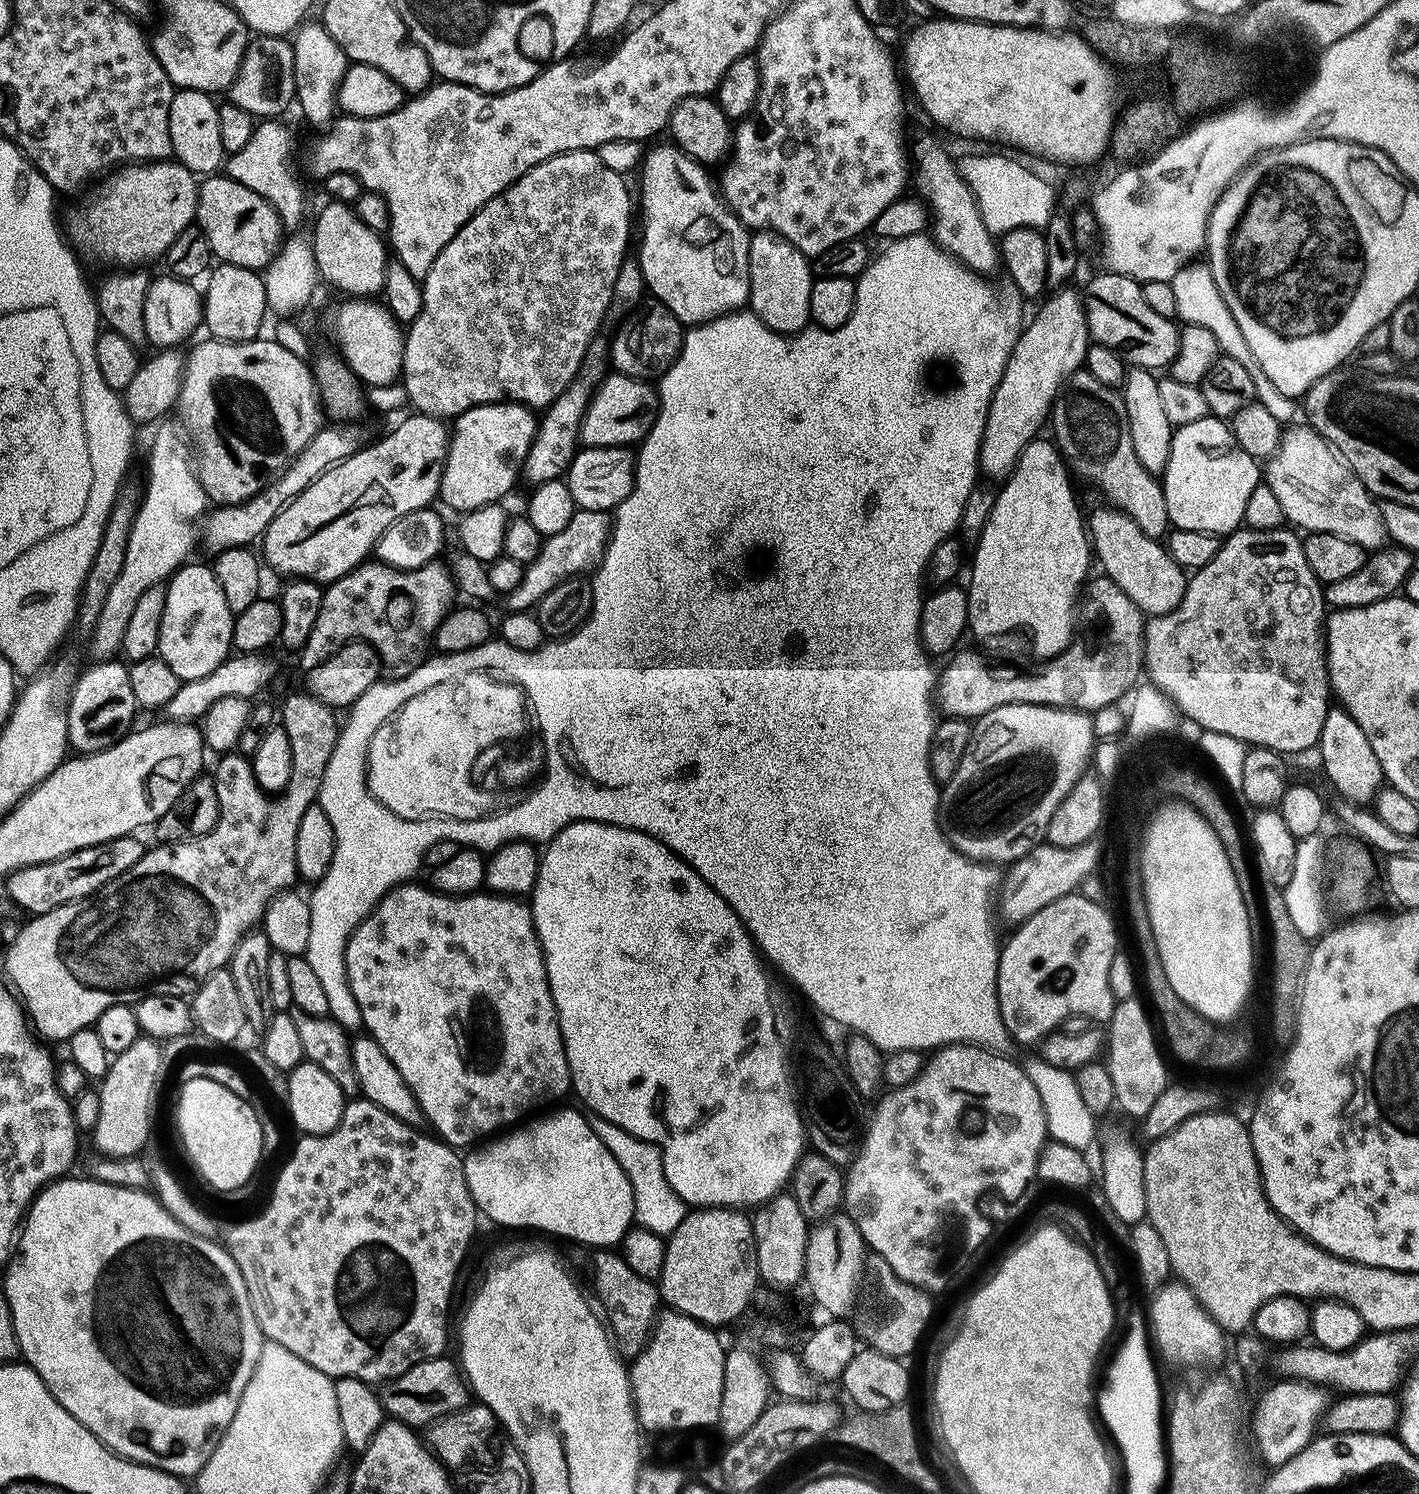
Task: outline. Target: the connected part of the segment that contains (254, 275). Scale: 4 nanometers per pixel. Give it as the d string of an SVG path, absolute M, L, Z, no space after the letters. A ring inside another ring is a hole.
M217 263L207 273L208 289L203 289L204 318L203 327L209 328L217 340L228 340L237 344L243 340L254 340L261 335L264 312L269 311L264 277L257 269L243 268L233 264ZM216 268L216 269L215 269Z

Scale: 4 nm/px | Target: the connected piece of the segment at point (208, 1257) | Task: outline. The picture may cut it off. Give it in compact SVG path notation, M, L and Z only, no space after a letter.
M61 1178L49 1184L32 1201L18 1236L18 1247L3 1269L2 1293L9 1302L13 1328L20 1344L19 1355L29 1368L39 1374L53 1398L117 1456L133 1460L135 1464L149 1464L172 1476L195 1477L202 1466L206 1466L226 1426L230 1426L230 1418L234 1418L234 1410L238 1410L238 1402L246 1390L246 1382L250 1382L258 1366L262 1346L266 1343L258 1326L258 1318L254 1318L254 1310L250 1306L246 1282L242 1282L242 1274L223 1243L216 1241L215 1244L208 1236L199 1236L186 1230L186 1226L174 1219L151 1191L110 1186L91 1178L68 1179Z

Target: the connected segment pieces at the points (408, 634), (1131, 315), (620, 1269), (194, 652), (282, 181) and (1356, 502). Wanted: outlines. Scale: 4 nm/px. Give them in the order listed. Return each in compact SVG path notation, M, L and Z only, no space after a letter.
M365 562L356 567L353 572L347 572L342 578L332 581L324 588L322 610L314 630L310 630L308 644L312 646L324 644L328 639L340 642L361 638L378 650L385 677L397 680L410 674L410 670L418 670L418 666L430 655L439 624L454 608L452 599L458 596L458 589L449 565L440 563L429 563L418 569L398 569L381 562Z
M1117 272L1101 273L1082 292L1089 337L1097 345L1128 352L1129 365L1149 370L1167 369L1180 352L1181 329L1147 304L1146 298L1142 298L1141 281Z
M596 1250L592 1255L592 1284L600 1300L612 1311L610 1332L621 1357L635 1358L645 1348L662 1308L660 1289L651 1279L640 1277L616 1250Z
M185 563L167 581L166 610L162 610L158 655L178 674L181 682L203 678L210 670L227 660L233 651L232 626L234 613L226 606L226 594L218 586L218 578L211 567Z
M264 118L252 131L250 142L242 150L231 153L226 160L226 175L232 180L242 182L246 190L254 190L284 221L285 229L296 230L304 220L304 188L292 169L292 132L279 119Z
M1310 426L1303 427L1292 428L1289 432L1287 429L1280 437L1280 445L1276 447L1276 453L1266 461L1266 483L1270 486L1270 490L1274 490L1278 503L1282 506L1285 521L1297 529L1305 528L1303 531L1308 534L1325 532L1354 542L1366 550L1383 549L1388 540L1388 531L1382 522L1382 514L1372 493L1364 489L1364 483L1358 478L1358 474L1354 474L1342 450L1335 448L1330 441L1322 438L1322 434L1318 434Z

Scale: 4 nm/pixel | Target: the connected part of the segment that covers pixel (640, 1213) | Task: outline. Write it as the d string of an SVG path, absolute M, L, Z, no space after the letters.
M593 1115L591 1122L594 1134L602 1138L602 1146L606 1146L610 1154L614 1154L618 1166L622 1166L630 1182L634 1194L635 1223L663 1238L671 1236L674 1230L678 1230L678 1222L682 1222L686 1214L686 1205L683 1195L677 1189L676 1192L672 1189L675 1187L664 1169L664 1154L660 1145L646 1142L622 1130L622 1126L614 1126L614 1122L603 1120L601 1116Z

